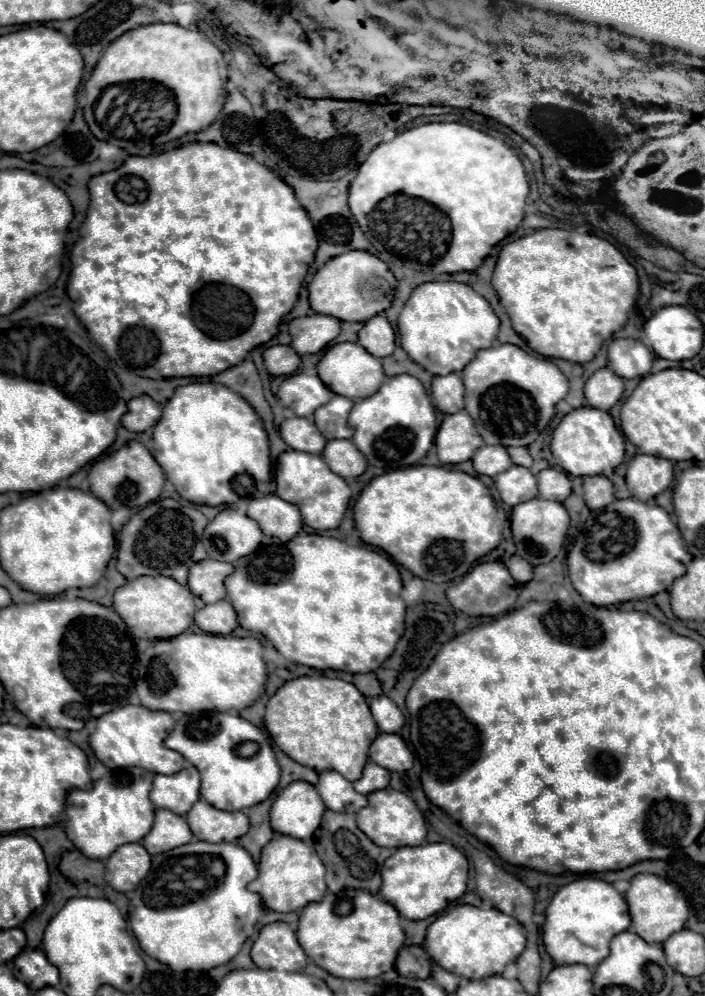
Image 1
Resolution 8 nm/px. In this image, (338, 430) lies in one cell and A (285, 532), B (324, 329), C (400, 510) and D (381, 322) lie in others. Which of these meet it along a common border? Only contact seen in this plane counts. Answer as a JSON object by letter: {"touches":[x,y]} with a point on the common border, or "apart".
{"A":"apart","B":"apart","C":"apart","D":"apart"}

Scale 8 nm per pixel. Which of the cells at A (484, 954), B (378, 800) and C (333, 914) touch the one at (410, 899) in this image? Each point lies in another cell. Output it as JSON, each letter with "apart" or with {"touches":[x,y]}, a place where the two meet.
{"A":{"touches":[443,911]},"B":{"touches":[410,845]},"C":{"touches":[391,904]}}

